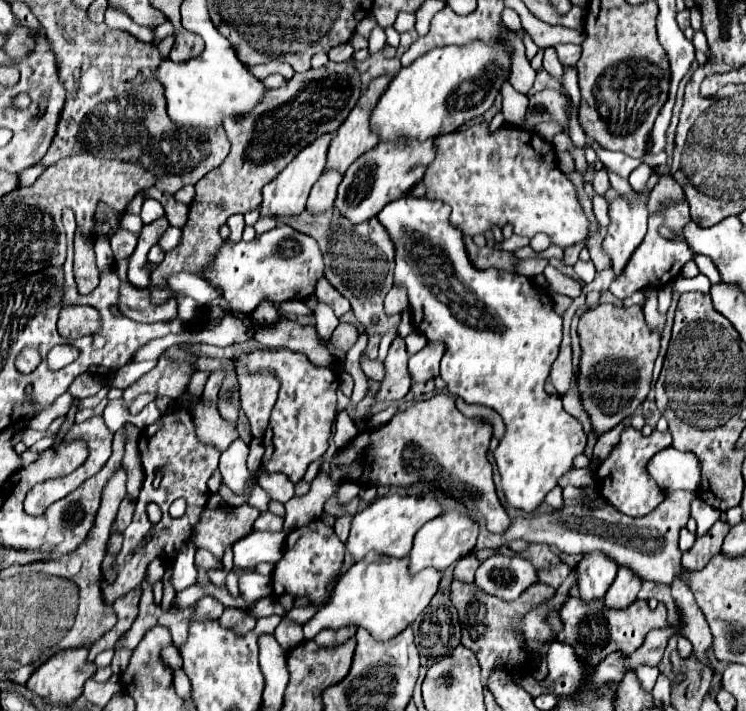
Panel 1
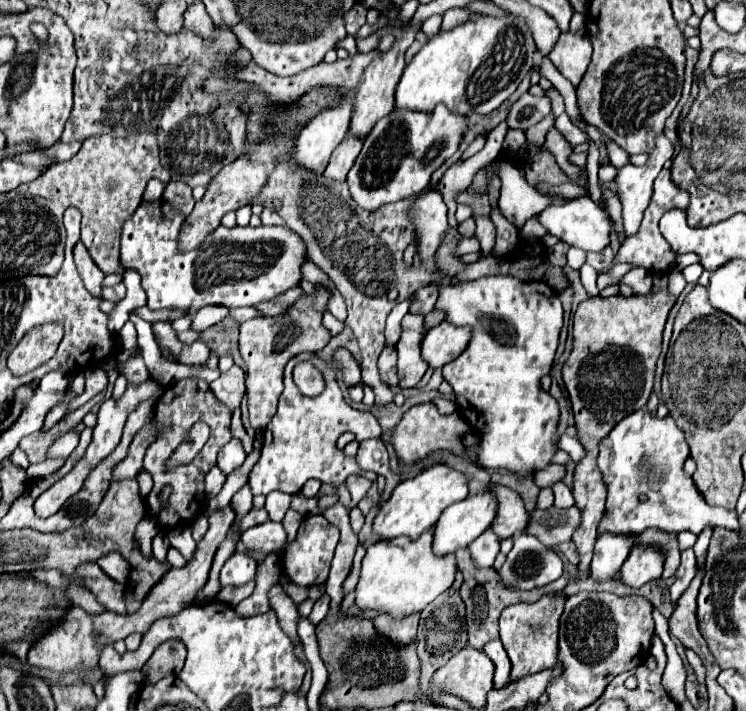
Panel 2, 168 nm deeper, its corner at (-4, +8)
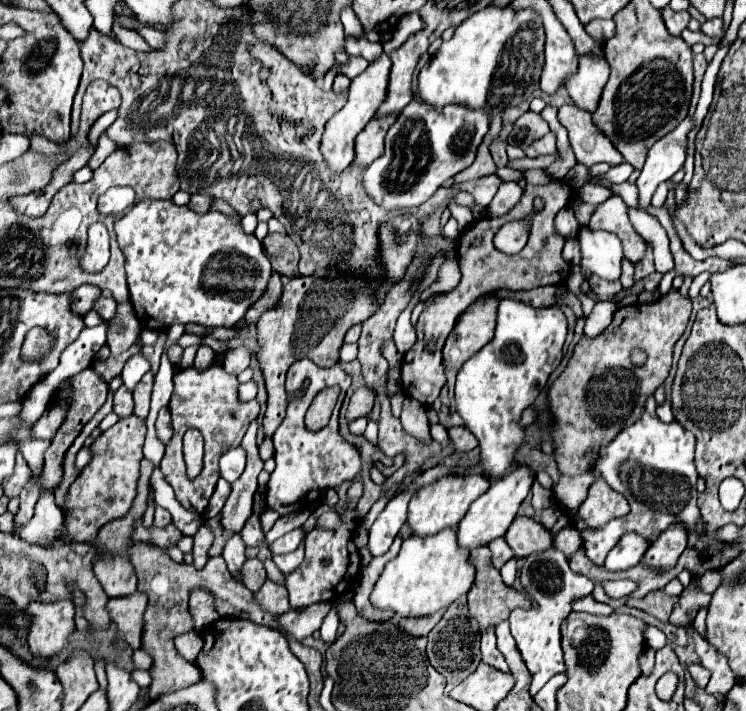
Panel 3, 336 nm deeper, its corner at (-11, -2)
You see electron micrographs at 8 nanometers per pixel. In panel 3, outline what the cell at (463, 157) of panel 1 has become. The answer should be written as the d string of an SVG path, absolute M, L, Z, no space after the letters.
M581 228L577 238L583 254L581 266L603 280L619 280L623 248L617 236L611 232L593 232L589 228Z

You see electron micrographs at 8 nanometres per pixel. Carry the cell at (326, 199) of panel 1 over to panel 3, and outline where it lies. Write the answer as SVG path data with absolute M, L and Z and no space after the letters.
M385 116L385 118L373 118L357 136L355 140L355 166L367 168L377 156L383 152L383 138L387 134L387 128L395 124L397 116Z

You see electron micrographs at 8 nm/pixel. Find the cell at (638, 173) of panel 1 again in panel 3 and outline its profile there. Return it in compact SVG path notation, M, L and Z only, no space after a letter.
M563 104L557 116L569 132L577 164L583 164L587 168L591 168L597 162L607 162L611 166L621 164L623 156L619 156L611 140L607 140L607 136L603 136L603 132L595 128L595 122L591 120L589 112L583 112L575 104Z

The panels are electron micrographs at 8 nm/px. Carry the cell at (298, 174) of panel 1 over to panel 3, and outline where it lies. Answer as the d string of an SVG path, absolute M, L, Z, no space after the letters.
M383 54L377 60L369 62L369 66L363 74L359 74L357 78L351 80L347 104L327 122L327 128L325 128L325 134L323 134L323 140L321 140L321 152L327 160L327 164L331 166L331 170L339 172L353 162L353 158L355 158L355 154L353 154L355 136L367 126L367 122L375 116L379 104L383 102L383 96L387 96L389 70L391 70L391 60L389 60L387 54Z

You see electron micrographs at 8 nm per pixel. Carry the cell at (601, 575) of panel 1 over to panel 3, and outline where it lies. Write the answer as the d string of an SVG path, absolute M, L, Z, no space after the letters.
M625 534L617 542L617 546L609 552L609 556L605 560L605 568L611 572L619 572L619 570L627 570L631 566L637 566L647 548L649 548L649 542L643 536Z

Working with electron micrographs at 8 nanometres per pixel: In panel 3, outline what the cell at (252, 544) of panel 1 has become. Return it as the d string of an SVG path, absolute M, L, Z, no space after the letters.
M295 528L289 534L281 536L269 550L273 554L289 554L289 552L295 552L295 548L299 548L303 540L305 540L305 530L303 528Z

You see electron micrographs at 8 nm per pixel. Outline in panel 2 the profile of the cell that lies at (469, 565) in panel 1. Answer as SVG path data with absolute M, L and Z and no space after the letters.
M486 530L468 546L468 550L470 550L470 556L476 566L490 568L500 550L500 538L492 530Z

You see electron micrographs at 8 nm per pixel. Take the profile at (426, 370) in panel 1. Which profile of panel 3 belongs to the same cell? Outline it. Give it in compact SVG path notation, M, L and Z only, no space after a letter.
M495 290L479 296L457 320L443 348L445 368L459 370L467 358L477 354L491 338L497 320L499 298Z

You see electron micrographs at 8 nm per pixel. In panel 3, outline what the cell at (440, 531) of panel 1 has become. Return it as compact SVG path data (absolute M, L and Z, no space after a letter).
M515 468L513 472L497 478L491 484L491 488L483 496L479 496L479 500L475 500L475 504L471 504L465 518L459 522L459 530L457 530L459 546L473 550L477 546L487 546L491 540L503 536L507 532L509 524L513 522L513 518L519 510L519 504L529 494L533 480L535 480L535 476L527 468Z

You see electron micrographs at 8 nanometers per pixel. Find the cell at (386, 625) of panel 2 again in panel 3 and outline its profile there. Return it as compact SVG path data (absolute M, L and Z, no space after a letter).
M439 610L439 612L431 614L431 616L423 616L423 618L403 618L401 620L401 628L405 632L413 634L413 636L421 636L421 634L427 636L427 632L431 632L431 628L441 620L443 612L445 610Z

